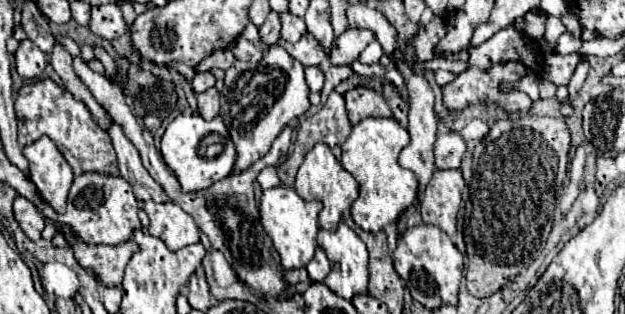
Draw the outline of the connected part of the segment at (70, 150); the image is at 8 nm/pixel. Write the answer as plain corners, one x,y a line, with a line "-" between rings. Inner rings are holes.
52,79
26,83
16,93
16,117
18,117
18,143
22,147
34,143
42,135
48,135
62,151
74,173
84,171
102,171
110,175
118,173
118,163
114,147
110,143
110,135
92,121
90,111
82,103
78,103
66,89
58,87
-
26,121
42,121
42,125
26,125

